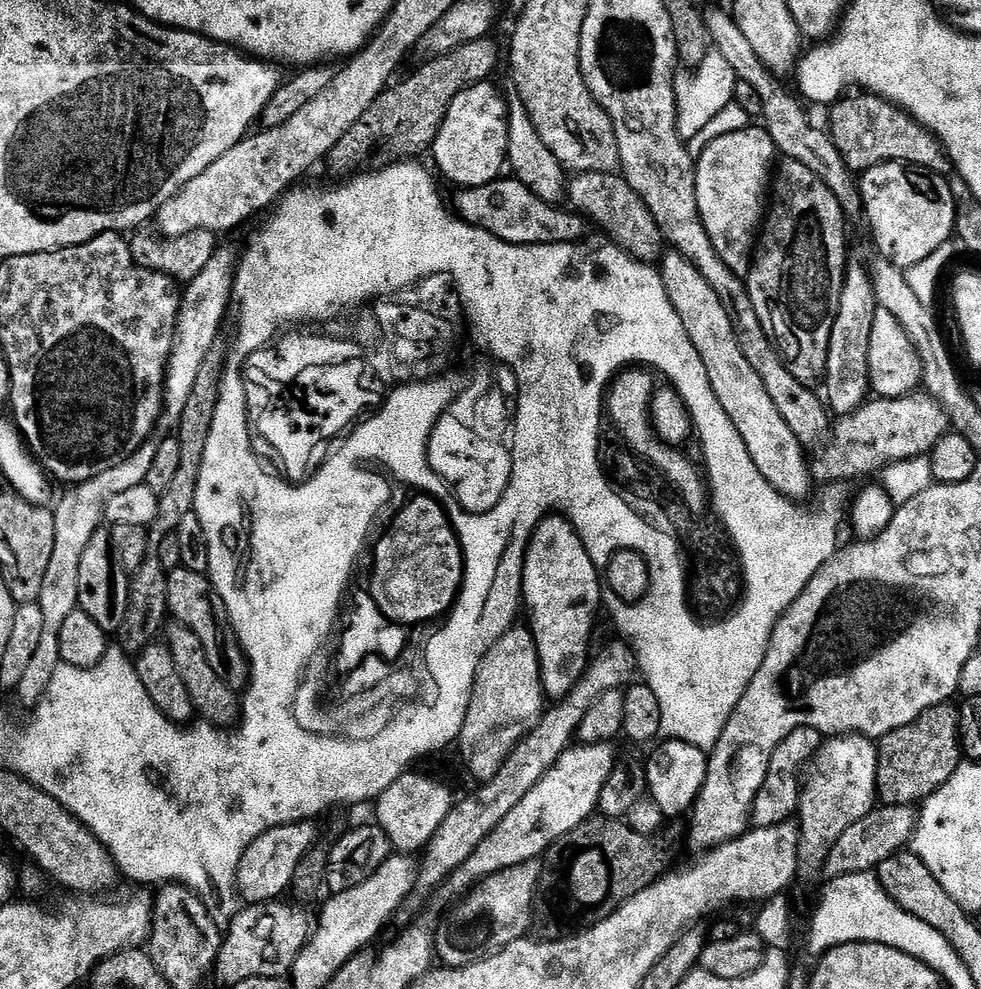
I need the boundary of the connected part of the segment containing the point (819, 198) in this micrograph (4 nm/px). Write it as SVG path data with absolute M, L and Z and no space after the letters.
M792 160L775 169L770 207L746 283L762 330L775 344L790 374L809 386L819 385L828 370L828 343L846 275L844 222L846 215L838 198L814 170Z

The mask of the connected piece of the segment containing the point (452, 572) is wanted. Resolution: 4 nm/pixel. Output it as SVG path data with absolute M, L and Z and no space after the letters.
M416 500L416 504L396 520L392 536L380 544L376 569L370 574L370 580L377 610L396 626L439 621L451 612L464 584L464 551L460 549L460 540L446 508L436 508L432 500Z

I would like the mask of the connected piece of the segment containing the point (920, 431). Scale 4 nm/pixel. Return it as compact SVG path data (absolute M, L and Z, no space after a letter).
M925 392L898 399L877 397L862 404L858 411L839 415L829 438L814 460L814 474L828 484L843 484L880 473L886 466L899 466L915 458L931 455L937 442L949 433L951 420L945 408Z

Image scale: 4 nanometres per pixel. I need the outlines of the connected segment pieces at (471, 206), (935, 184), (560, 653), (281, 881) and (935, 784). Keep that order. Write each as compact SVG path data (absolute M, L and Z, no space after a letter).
M504 178L497 179L491 184L481 184L469 187L468 192L460 196L459 219L465 224L471 224L483 231L492 232L499 240L505 240L511 244L575 244L583 241L588 232L589 221L579 214L571 211L563 212L563 207L553 206L540 200L526 185L519 182L507 184Z
M879 164L859 177L863 219L868 219L875 251L894 266L910 269L926 262L956 231L958 203L940 174L929 174L907 164Z
M549 514L540 521L524 551L522 600L532 619L530 631L540 655L540 682L545 697L560 702L585 673L588 639L600 608L602 572L587 553L572 521L560 514Z
M288 824L285 828L275 828L266 834L262 834L246 850L246 854L241 858L240 865L236 871L235 887L240 887L240 892L245 896L249 905L267 904L269 901L275 901L283 897L283 892L290 888L295 878L299 864L302 863L313 851L312 849L312 828L294 828Z
M955 703L939 704L926 710L910 726L895 728L890 734L879 737L878 800L883 807L923 803L947 782L962 763L959 728L960 710Z

